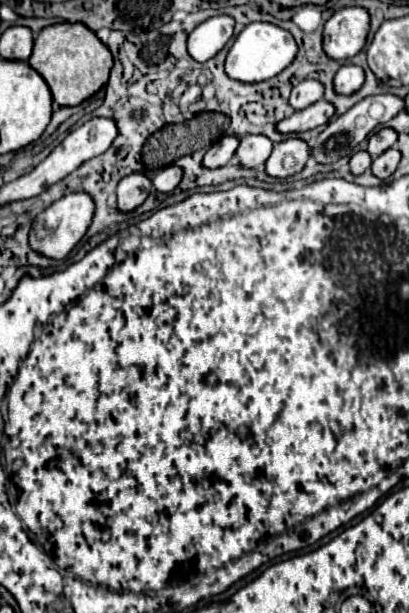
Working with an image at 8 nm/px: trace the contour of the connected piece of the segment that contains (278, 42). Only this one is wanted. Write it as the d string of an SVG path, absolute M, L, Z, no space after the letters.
M250 23L240 31L240 35L236 37L234 45L228 51L226 75L230 79L242 81L242 83L266 81L266 79L278 75L282 69L286 69L294 61L296 51L298 51L296 41L288 31L284 31L272 23Z

